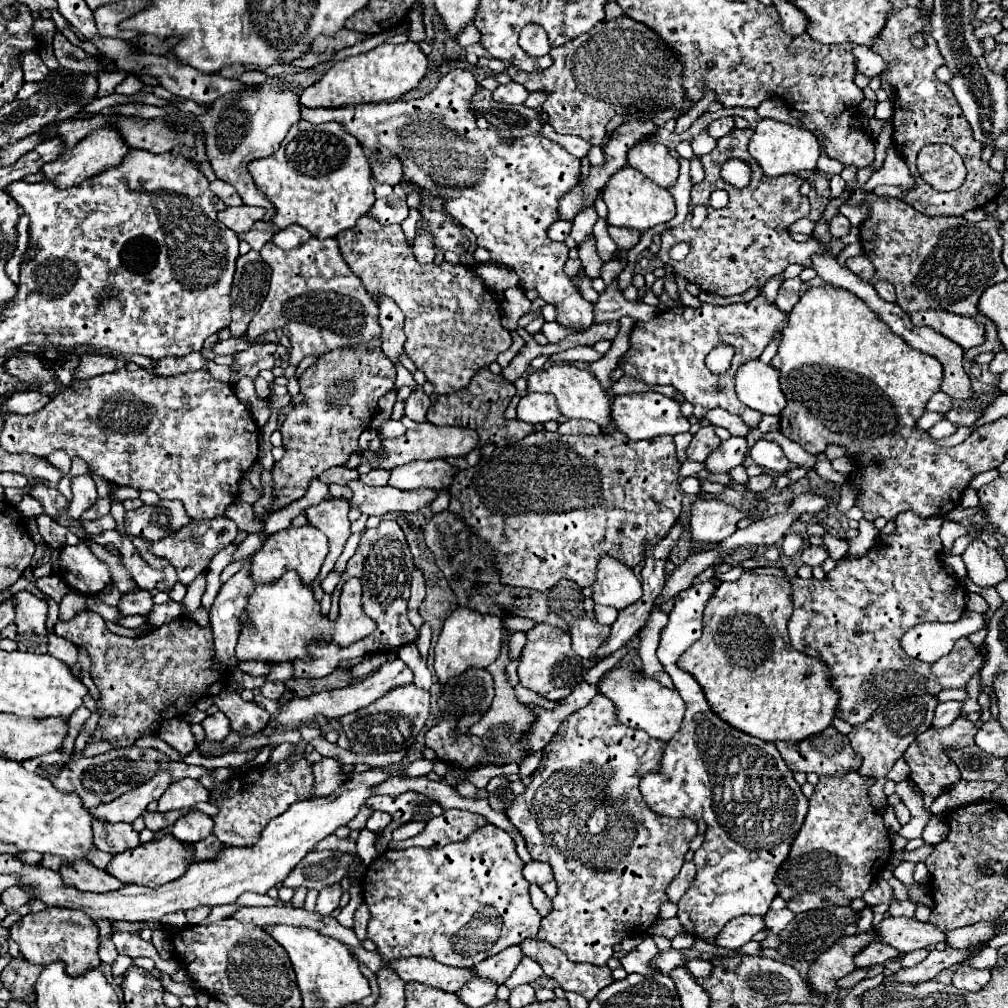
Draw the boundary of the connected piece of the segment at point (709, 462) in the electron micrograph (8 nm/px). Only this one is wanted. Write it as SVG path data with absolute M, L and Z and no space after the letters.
M730 437L720 443L718 449L714 449L706 459L706 469L710 473L726 473L732 467L740 465L746 453L746 439L744 437Z

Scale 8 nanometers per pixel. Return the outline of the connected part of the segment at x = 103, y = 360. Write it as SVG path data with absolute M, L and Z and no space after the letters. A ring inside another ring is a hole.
M82 355L80 365L76 369L78 379L90 379L102 373L112 373L118 369L124 369L128 361L124 359L114 359L114 357L104 357L104 355Z

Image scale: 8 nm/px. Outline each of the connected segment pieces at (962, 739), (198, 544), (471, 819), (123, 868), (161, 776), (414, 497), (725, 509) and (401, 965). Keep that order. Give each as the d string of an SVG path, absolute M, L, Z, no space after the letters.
M958 717L948 727L942 727L942 729L930 727L928 731L920 733L903 755L911 770L910 781L914 785L918 785L922 793L930 793L930 795L938 797L944 789L948 789L952 783L956 783L960 779L960 771L958 771L956 763L952 763L952 759L948 759L946 749L960 749L960 747L974 745L976 731L978 729L974 727L972 721L968 721L966 717Z
M220 515L214 519L204 519L204 521L192 519L182 529L170 533L158 541L146 541L146 543L154 555L168 559L178 569L180 583L190 585L200 573L204 573L208 569L208 563L216 555L216 551L220 551L220 547L224 547L236 539L236 533L238 533L236 523L232 519L228 519L226 515Z
M446 809L440 817L426 821L426 827L420 835L410 837L406 841L392 841L390 847L406 849L412 845L418 847L444 847L448 841L462 841L472 829L480 825L480 815L472 815L468 811Z
M168 833L168 835L162 835L160 839L152 839L148 843L140 843L138 847L130 849L130 851L122 851L122 853L114 855L112 861L108 863L106 871L110 875L118 877L122 883L138 883L138 885L156 887L156 885L164 885L168 881L174 881L174 879L182 877L184 871L192 863L194 863L192 843L180 841L172 833Z
M158 771L154 777L150 777L146 783L140 783L130 793L120 795L112 803L98 805L96 809L90 809L90 813L96 815L98 819L108 819L110 823L116 823L116 821L132 823L136 817L142 815L142 811L150 801L158 801L162 797L162 793L170 783L172 783L170 773Z
M358 479L350 481L348 487L354 493L354 509L362 515L384 515L392 511L418 511L432 499L436 499L436 491L420 489L420 491L400 491L396 487L370 487L360 483Z
M698 499L690 511L690 533L694 549L720 543L736 531L736 523L746 517L744 511L738 511L732 505L726 505L718 499Z
M424 957L398 959L398 961L392 961L390 967L396 969L396 973L404 981L424 983L424 985L430 985L442 991L450 991L450 993L456 993L470 979L476 979L474 969L450 967L450 965L442 965L432 959L424 959Z

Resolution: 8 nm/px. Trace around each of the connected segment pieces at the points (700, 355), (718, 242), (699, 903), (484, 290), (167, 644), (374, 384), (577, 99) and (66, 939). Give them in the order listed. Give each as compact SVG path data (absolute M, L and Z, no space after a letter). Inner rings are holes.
M756 297L748 303L732 303L732 305L702 305L700 309L692 309L686 305L672 307L664 313L658 313L650 321L634 323L630 331L630 349L620 357L618 367L624 375L642 381L648 387L654 385L674 385L686 401L694 405L694 415L700 419L704 411L722 407L732 415L738 415L748 427L758 427L760 413L746 407L738 401L734 391L734 373L740 365L758 359L772 339L774 331L784 329L786 315L776 309L772 301L764 297ZM720 343L728 343L736 349L732 369L724 375L712 375L706 365L706 353L710 353Z
M732 129L728 135L718 139L718 145L712 153L700 157L706 177L692 187L690 215L682 225L662 233L662 249L658 251L658 257L666 265L672 265L676 275L684 277L690 283L696 283L706 293L716 293L722 297L740 295L752 287L762 287L770 277L782 273L790 263L808 267L810 255L822 251L822 245L814 239L806 242L790 239L788 227L796 219L806 217L810 211L808 197L802 197L798 193L804 181L794 175L766 177L764 173L760 173L758 163L748 153L748 143L752 135L754 135L752 129ZM732 157L742 159L752 167L752 183L746 189L736 189L734 185L728 185L720 175L720 167ZM714 189L726 189L730 195L730 201L724 209L718 209L718 211L708 207L708 215L702 227L694 229L690 225L692 209L696 205L706 205ZM680 241L690 243L690 253L684 261L672 261L668 251L674 243L680 243Z
M706 581L682 591L676 597L676 605L670 613L668 625L662 629L662 639L656 655L664 665L666 673L672 677L674 687L682 695L686 703L686 715L680 731L674 735L672 743L666 745L658 771L644 775L640 781L640 793L654 813L664 817L686 817L696 823L706 823L704 843L694 853L694 865L698 873L692 887L678 901L678 919L686 933L700 937L712 945L716 945L718 933L730 919L738 915L766 915L772 899L778 895L774 877L788 859L792 841L796 839L808 811L808 799L804 797L800 785L794 781L792 771L780 757L774 743L766 743L758 737L752 737L720 719L710 709L704 689L698 685L698 681L688 671L682 671L676 665L678 657L700 639L704 603L710 599L714 589L716 583Z
M362 215L356 227L336 237L348 267L358 275L372 299L390 297L406 315L406 355L424 371L436 395L450 395L466 387L476 371L488 367L512 345L510 333L500 323L500 303L470 265L428 263L420 265L400 225L380 225L372 215Z
M82 611L70 621L58 619L54 631L84 649L92 661L90 677L100 689L98 711L102 717L92 741L106 739L116 747L128 747L142 731L156 729L156 723L164 719L184 715L186 705L196 703L204 695L216 695L226 685L226 671L214 661L210 627L200 627L188 617L168 623L168 635L156 629L144 637L128 639L108 631L104 619L94 611Z
M379 337L359 345L356 351L332 351L332 355L322 355L314 365L310 365L304 371L304 375L300 377L300 391L304 395L304 401L296 405L282 421L280 431L282 431L282 443L286 447L286 455L280 461L276 461L272 469L274 487L276 487L274 493L280 507L286 507L292 501L304 497L312 477L318 477L330 467L344 465L352 455L352 451L358 451L360 433L370 427L378 399L394 387L394 381L396 381L396 367L382 353Z
M626 15L600 21L590 31L552 49L552 59L552 67L544 71L524 73L508 67L506 73L528 91L544 89L550 93L544 111L556 133L578 135L592 145L600 145L604 127L614 115L632 115L646 109L676 109L686 113L694 105L682 85L682 57L650 27Z
M48 907L46 911L24 915L16 925L10 927L10 939L20 945L22 957L42 967L54 961L64 961L66 971L70 975L80 975L86 969L94 969L100 965L98 927L88 915L84 915L84 911L78 911L78 909Z

